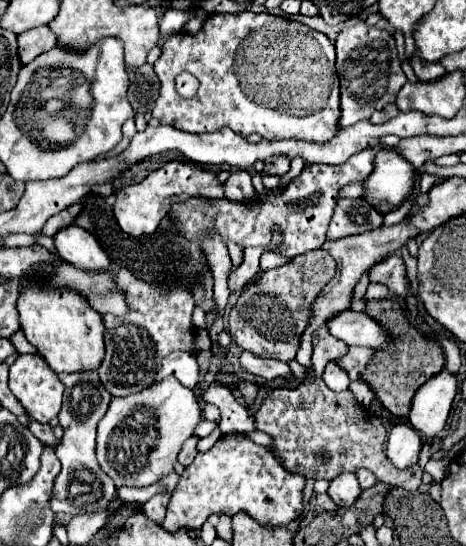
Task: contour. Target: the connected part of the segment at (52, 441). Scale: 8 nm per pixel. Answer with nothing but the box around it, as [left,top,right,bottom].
[30,420,60,448]

